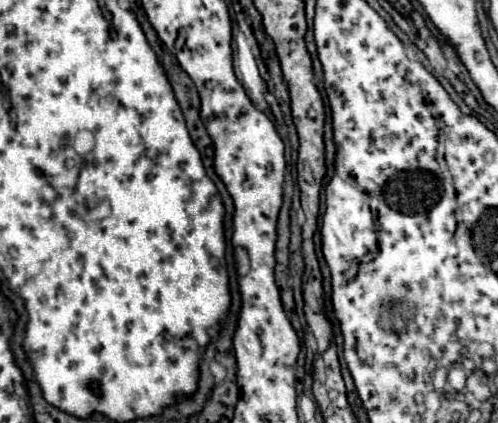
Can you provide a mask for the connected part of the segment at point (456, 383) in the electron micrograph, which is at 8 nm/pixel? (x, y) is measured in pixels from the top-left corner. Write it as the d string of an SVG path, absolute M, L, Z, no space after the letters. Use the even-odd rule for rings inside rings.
M457 372L457 374L450 374L448 376L448 384L456 393L462 391L466 386L467 374L464 372Z

